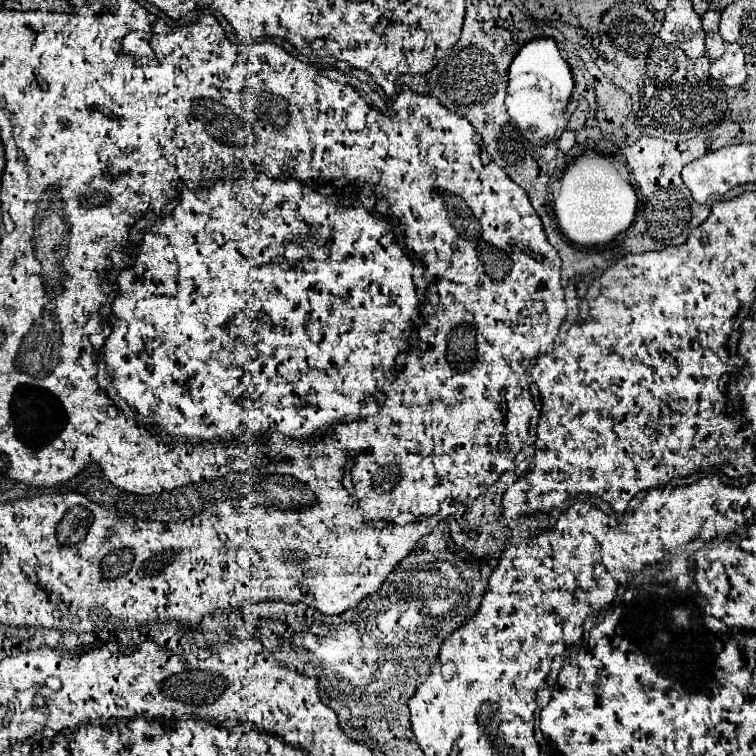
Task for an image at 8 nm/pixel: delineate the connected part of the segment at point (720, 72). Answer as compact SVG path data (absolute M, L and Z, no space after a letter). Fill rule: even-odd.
M737 43L727 45L723 57L711 63L711 77L723 81L727 87L739 87L745 83L745 53Z

